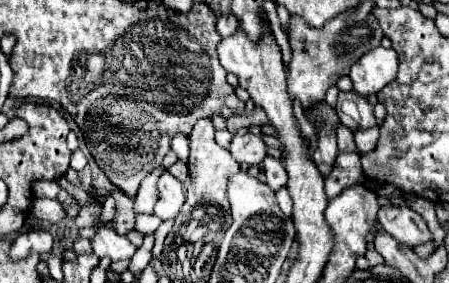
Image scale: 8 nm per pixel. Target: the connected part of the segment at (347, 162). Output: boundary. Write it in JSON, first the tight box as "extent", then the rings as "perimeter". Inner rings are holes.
{"extent":[324,152,365,200],"perimeter":[[[339,152],[335,158],[335,166],[324,180],[328,200],[339,195],[347,186],[365,182],[359,154],[343,154]]]}

